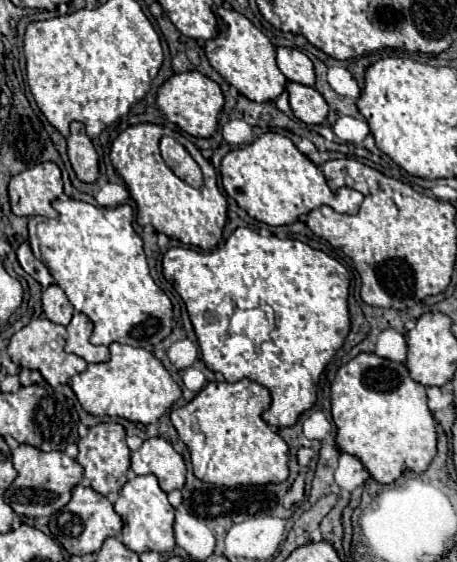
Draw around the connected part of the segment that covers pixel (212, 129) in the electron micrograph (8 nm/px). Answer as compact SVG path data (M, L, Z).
M181 72L169 78L157 92L157 104L165 112L167 120L173 122L179 130L191 134L209 138L217 132L217 116L223 108L223 94L217 82L209 80L207 76L199 72Z

